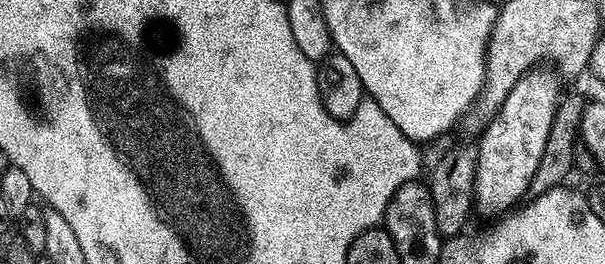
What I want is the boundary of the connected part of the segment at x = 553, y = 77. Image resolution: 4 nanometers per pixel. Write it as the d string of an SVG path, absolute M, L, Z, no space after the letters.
M544 69L528 71L516 82L478 142L475 206L479 214L481 211L484 215L503 216L521 202L520 198L528 195L528 187L538 169L538 161L542 158L555 119L556 107L562 102L561 76L555 70L540 70Z

